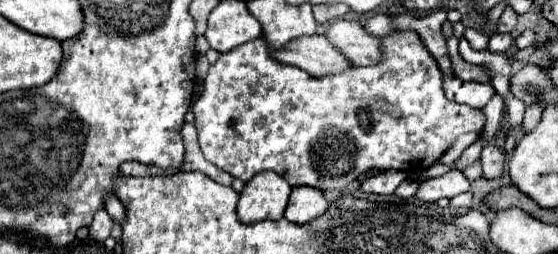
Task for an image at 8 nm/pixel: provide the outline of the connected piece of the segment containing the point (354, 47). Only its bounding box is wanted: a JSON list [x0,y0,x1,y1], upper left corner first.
[325,20,379,66]

